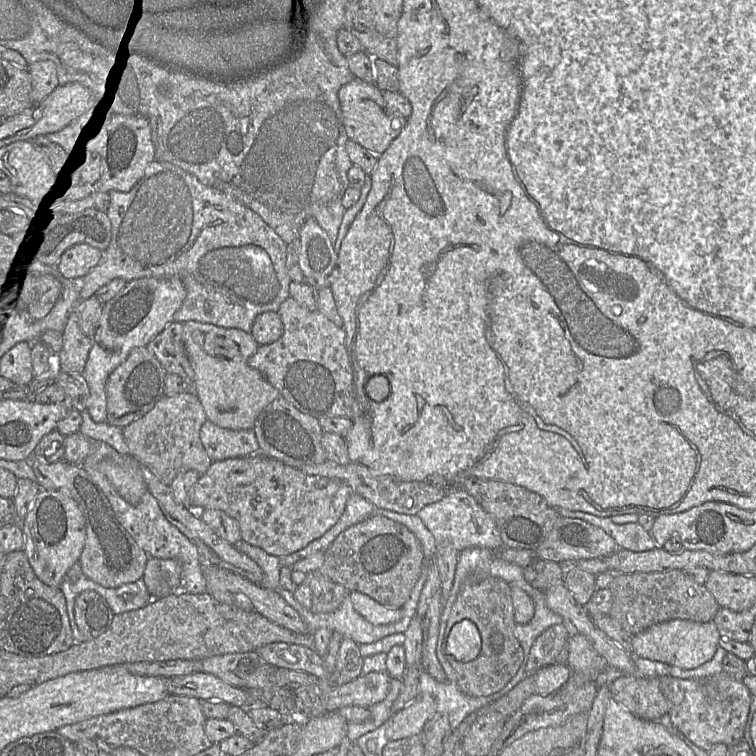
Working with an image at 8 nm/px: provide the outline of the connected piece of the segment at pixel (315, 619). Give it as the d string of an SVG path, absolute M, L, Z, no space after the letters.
M426 562L426 564L423 566L418 581L416 582L415 586L411 591L408 600L400 608L402 610L401 618L397 622L386 624L386 625L373 625L369 621L367 621L364 617L362 617L354 609L354 606L352 604L349 595L350 592L347 593L346 597L343 599L343 601L335 611L325 612L325 613L323 612L317 613L317 612L313 612L311 609L306 609L295 599L294 594L288 590L281 588L279 589L279 593L284 598L284 600L300 614L301 618L305 621L305 623L308 625L311 631L310 635L312 634L313 631L316 631L316 629L324 627L332 630L333 632L337 632L341 634L343 637L352 639L358 645L363 645L363 644L370 644L377 642L393 634L400 634L400 633L404 634L404 632L408 629L412 618L417 612L420 594L427 580L428 573L429 573L429 562Z

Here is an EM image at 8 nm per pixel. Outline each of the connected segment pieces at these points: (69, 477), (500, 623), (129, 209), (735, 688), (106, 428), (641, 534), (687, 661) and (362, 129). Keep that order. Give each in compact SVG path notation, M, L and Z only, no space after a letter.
M35 456L29 458L41 489L60 491L79 506L86 528L86 539L80 557L81 570L93 582L105 588L117 588L142 579L149 555L142 550L118 521L112 506L93 478L78 465L65 460L42 463Z
M485 572L468 575L460 587L452 606L444 636L452 627L468 619L474 623L481 637L481 650L476 659L467 663L450 661L457 677L457 686L465 695L486 697L499 692L516 675L523 663L524 651L515 637L514 607L510 585L501 578L491 577Z
M153 161L144 171L144 176L129 192L110 191L110 205L107 216L111 221L112 239L106 251L102 252L102 258L80 282L80 299L87 300L103 286L112 280L120 278L127 282L140 278L179 278L186 290L186 297L181 307L175 312L173 320L179 323L197 321L213 324L222 328L240 329L251 333L255 318L267 311L278 313L281 304L290 297L289 286L292 282L286 267L287 244L284 240L253 210L235 200L224 192L202 184L195 176L181 168L166 162Z
M721 672L702 680L661 676L659 682L674 727L693 744L709 752L717 743L731 746L743 739L751 694L742 680L735 680Z
M87 410L82 411L81 416L82 424L79 432L91 440L107 443L120 455L129 455L129 448L124 439L123 428L113 426L106 421L96 423L91 419Z
M568 509L557 510L561 517L581 519L601 528L616 541L621 549L645 552L658 548L650 532L646 531L638 522L615 524L610 518L603 518L586 512Z
M670 620L652 625L633 638L633 657L659 661L683 669L694 669L711 660L720 646L721 635L713 621Z
M357 78L343 85L338 91L342 124L349 140L366 148L377 158L386 150L406 124L407 118L390 111L383 100L382 91L374 84Z

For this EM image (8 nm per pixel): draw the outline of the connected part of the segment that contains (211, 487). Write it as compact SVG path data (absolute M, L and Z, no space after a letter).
M258 453L257 455L249 455L243 458L230 458L230 459L212 462L209 469L204 474L200 475L196 484L191 489L188 500L188 508L196 511L199 510L199 515L200 515L200 509L217 509L225 512L226 514L228 514L238 522L241 532L241 540L247 542L250 545L263 549L265 552L267 552L270 555L281 557L303 549L312 541L320 538L333 525L335 525L336 522L341 517L341 515L343 514L347 500L351 495L351 493L352 491L350 486L344 481L340 481L337 479L328 478L324 476L319 476L319 475L309 475L304 473L300 469L288 466L278 460L275 460L268 456L264 456L261 453Z

